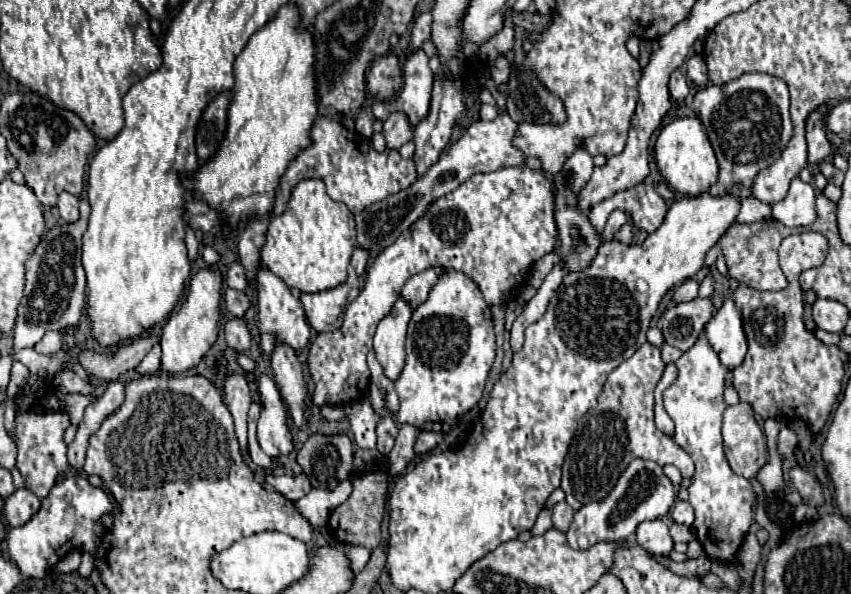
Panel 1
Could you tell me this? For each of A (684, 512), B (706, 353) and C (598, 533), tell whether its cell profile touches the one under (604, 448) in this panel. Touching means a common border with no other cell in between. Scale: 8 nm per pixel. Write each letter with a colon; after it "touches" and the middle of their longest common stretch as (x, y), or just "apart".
A: apart
B: touches (686, 453)
C: touches (620, 474)

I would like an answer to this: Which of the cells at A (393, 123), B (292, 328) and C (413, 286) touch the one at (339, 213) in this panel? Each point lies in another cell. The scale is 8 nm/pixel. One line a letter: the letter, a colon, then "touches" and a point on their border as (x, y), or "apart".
A: apart
B: touches (276, 276)
C: apart

